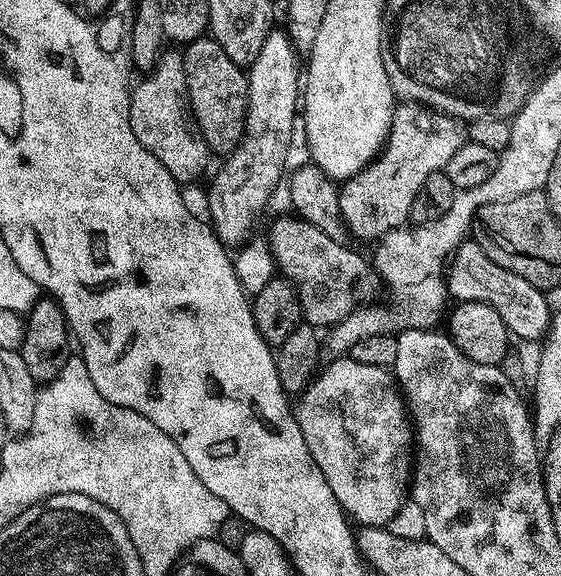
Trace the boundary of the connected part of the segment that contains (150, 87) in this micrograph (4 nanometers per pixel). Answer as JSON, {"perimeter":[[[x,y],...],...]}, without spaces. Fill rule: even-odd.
{"perimeter":[[[164,51],[159,56],[163,60],[163,65],[156,65],[159,73],[153,78],[141,78],[137,87],[135,84],[131,90],[128,98],[130,127],[134,127],[138,143],[142,143],[142,147],[146,147],[146,151],[150,151],[150,155],[154,155],[176,181],[196,181],[208,165],[210,150],[206,139],[192,129],[192,123],[186,123],[182,112],[189,105],[184,62],[178,62],[176,51]]]}

